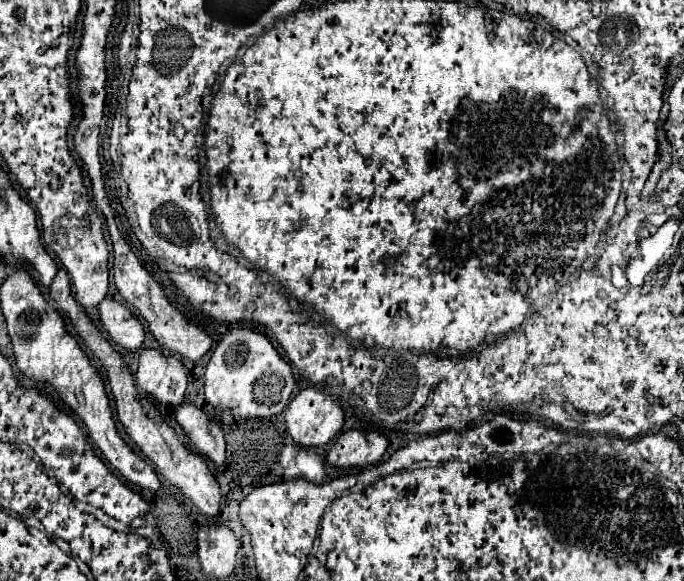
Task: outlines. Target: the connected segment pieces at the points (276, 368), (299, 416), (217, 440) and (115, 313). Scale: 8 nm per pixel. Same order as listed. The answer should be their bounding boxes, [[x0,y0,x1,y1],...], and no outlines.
[[204,328,296,418],[286,388,344,448],[176,402,226,466],[98,298,144,350]]

